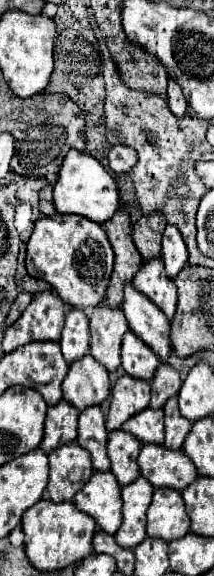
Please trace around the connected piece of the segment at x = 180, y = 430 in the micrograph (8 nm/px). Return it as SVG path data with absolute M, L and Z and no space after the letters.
M172 397L164 405L164 425L166 425L166 441L164 441L164 445L168 449L182 449L182 443L184 443L186 435L190 433L192 423L188 419L180 417L176 397Z

